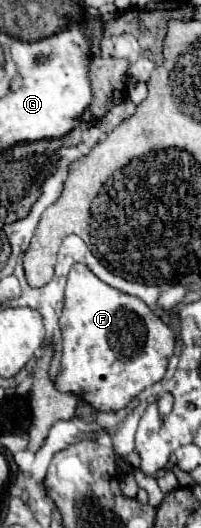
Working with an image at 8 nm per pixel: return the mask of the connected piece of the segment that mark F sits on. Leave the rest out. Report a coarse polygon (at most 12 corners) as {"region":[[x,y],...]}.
{"region":[[75,263],[55,387],[119,411],[159,383],[175,333]]}

